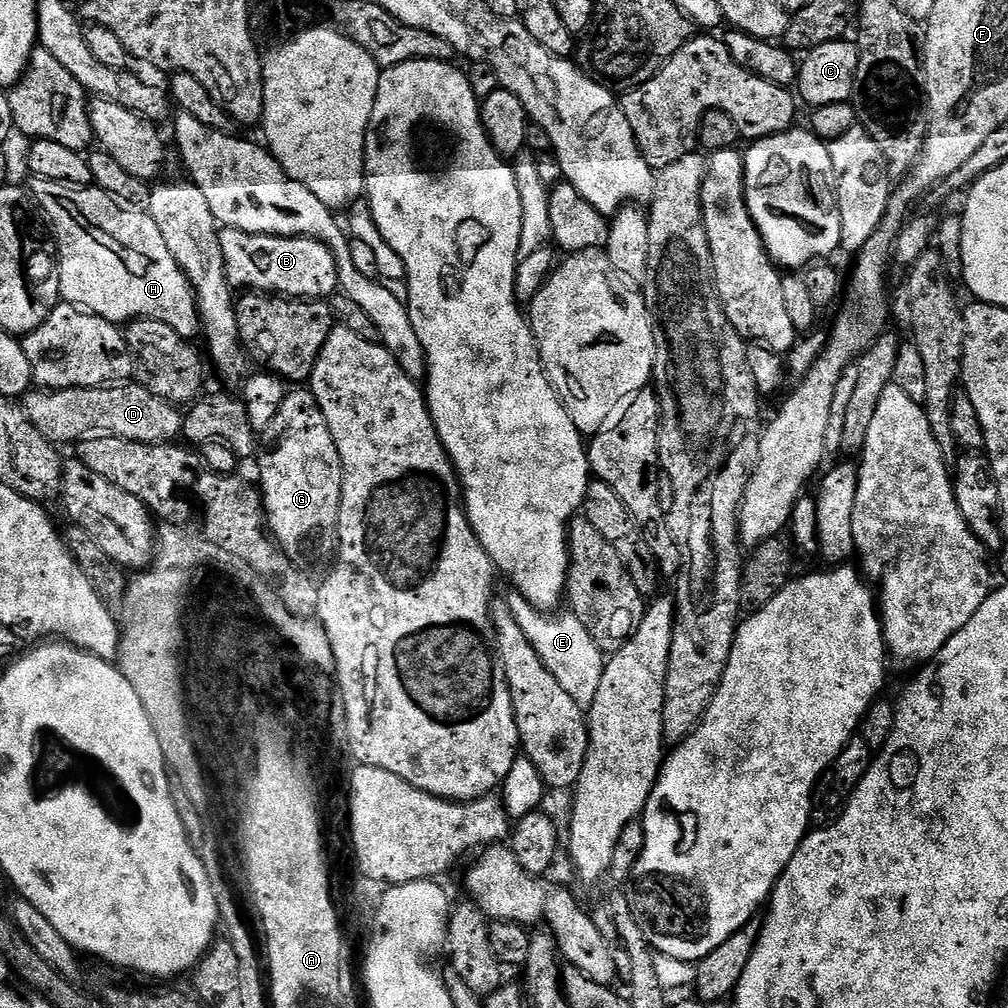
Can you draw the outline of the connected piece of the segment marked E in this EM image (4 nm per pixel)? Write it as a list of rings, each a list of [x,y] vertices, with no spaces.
[[[512,594],[506,600],[508,608],[514,614],[518,626],[522,628],[522,634],[532,643],[538,658],[542,660],[546,670],[558,680],[562,690],[574,698],[581,708],[587,710],[594,702],[594,696],[598,694],[598,682],[602,682],[602,674],[606,663],[601,645],[594,638],[590,638],[590,630],[578,622],[578,618],[571,614],[549,614],[539,612],[530,602],[526,602],[523,596]]]

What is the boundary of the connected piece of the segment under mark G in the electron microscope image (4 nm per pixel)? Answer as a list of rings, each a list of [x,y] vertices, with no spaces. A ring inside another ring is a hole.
[[[311,390],[304,392],[289,391],[278,406],[273,420],[259,433],[258,436],[258,461],[260,476],[258,487],[260,495],[264,497],[264,515],[266,528],[271,539],[288,554],[295,554],[300,548],[300,543],[305,542],[311,534],[310,529],[316,527],[316,520],[324,516],[324,504],[328,500],[342,498],[342,482],[344,471],[338,454],[338,446],[334,446],[334,438],[330,434],[330,426],[326,426],[326,418],[318,406]]]

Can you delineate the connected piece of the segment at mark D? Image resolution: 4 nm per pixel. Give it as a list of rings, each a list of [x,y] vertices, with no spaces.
[[[136,382],[103,388],[33,390],[23,397],[22,407],[38,434],[57,446],[72,446],[93,434],[117,436],[135,444],[170,444],[184,430],[181,409]]]

